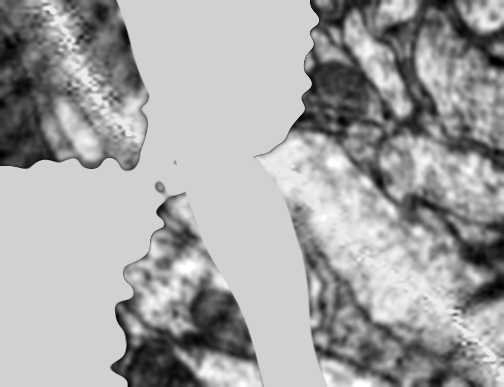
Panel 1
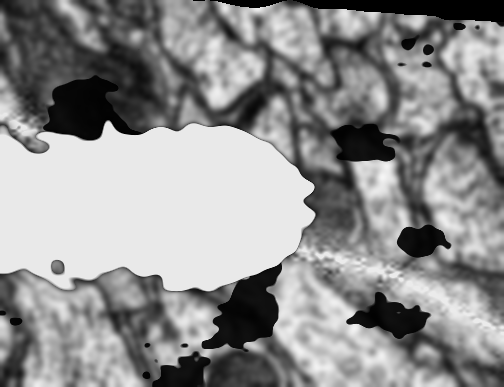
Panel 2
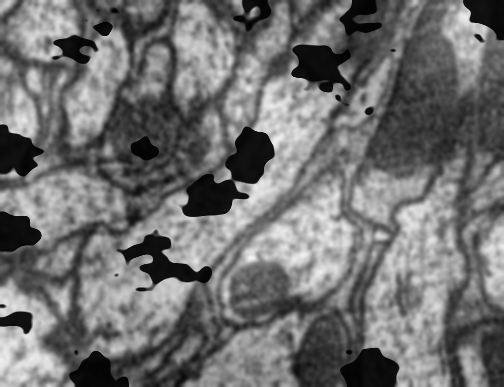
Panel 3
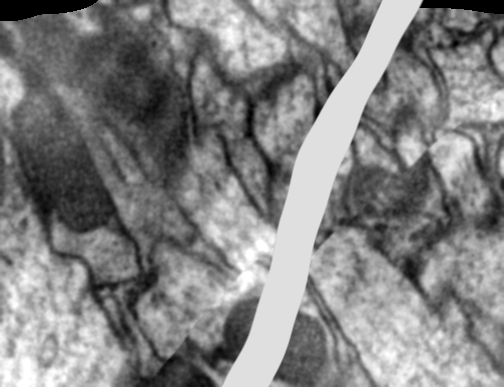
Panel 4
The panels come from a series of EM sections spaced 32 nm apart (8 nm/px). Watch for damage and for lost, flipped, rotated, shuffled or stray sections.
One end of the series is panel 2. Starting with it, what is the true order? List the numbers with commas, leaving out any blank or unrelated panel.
2, 4, 1, 3

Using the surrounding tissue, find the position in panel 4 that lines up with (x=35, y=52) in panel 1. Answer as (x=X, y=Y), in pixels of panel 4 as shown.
(x=61, y=83)

